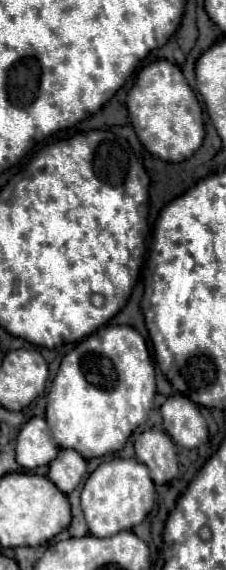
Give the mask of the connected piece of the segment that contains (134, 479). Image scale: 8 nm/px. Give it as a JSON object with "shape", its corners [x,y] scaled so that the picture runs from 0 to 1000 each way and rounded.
{"shape":[[[496,805],[451,812],[372,847],[363,896],[416,942],[487,942],[522,932],[566,932],[637,914],[681,889],[681,847],[655,833],[655,819],[602,805]]]}

